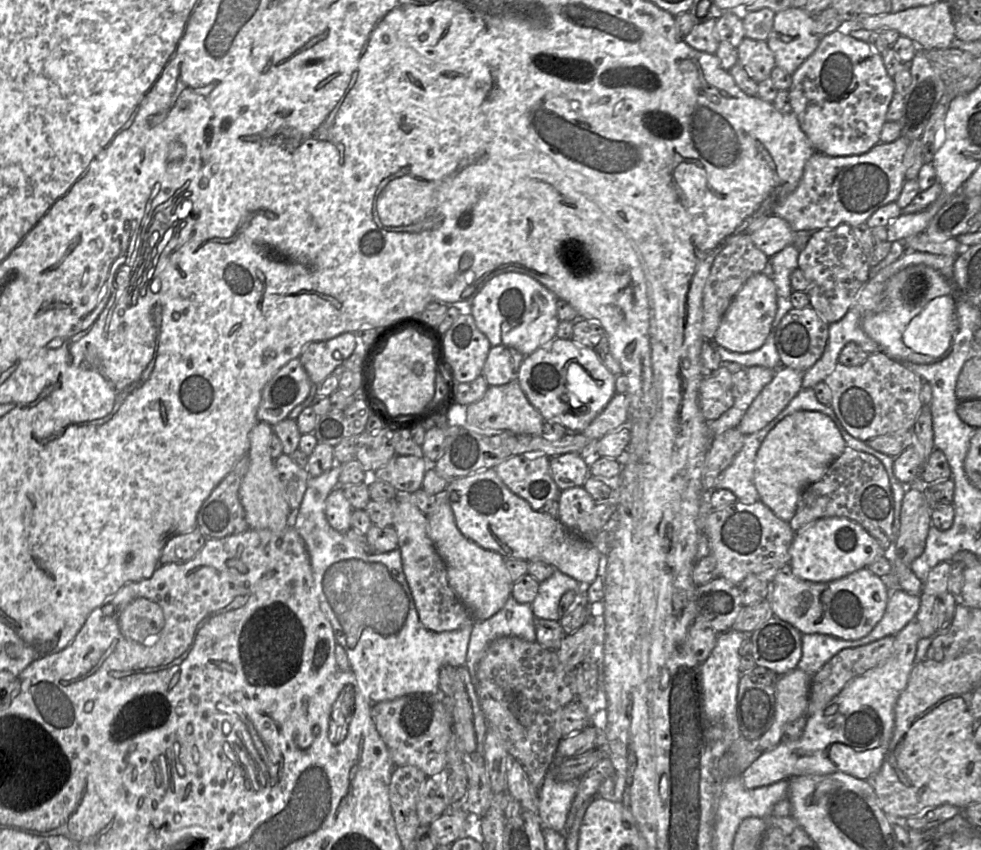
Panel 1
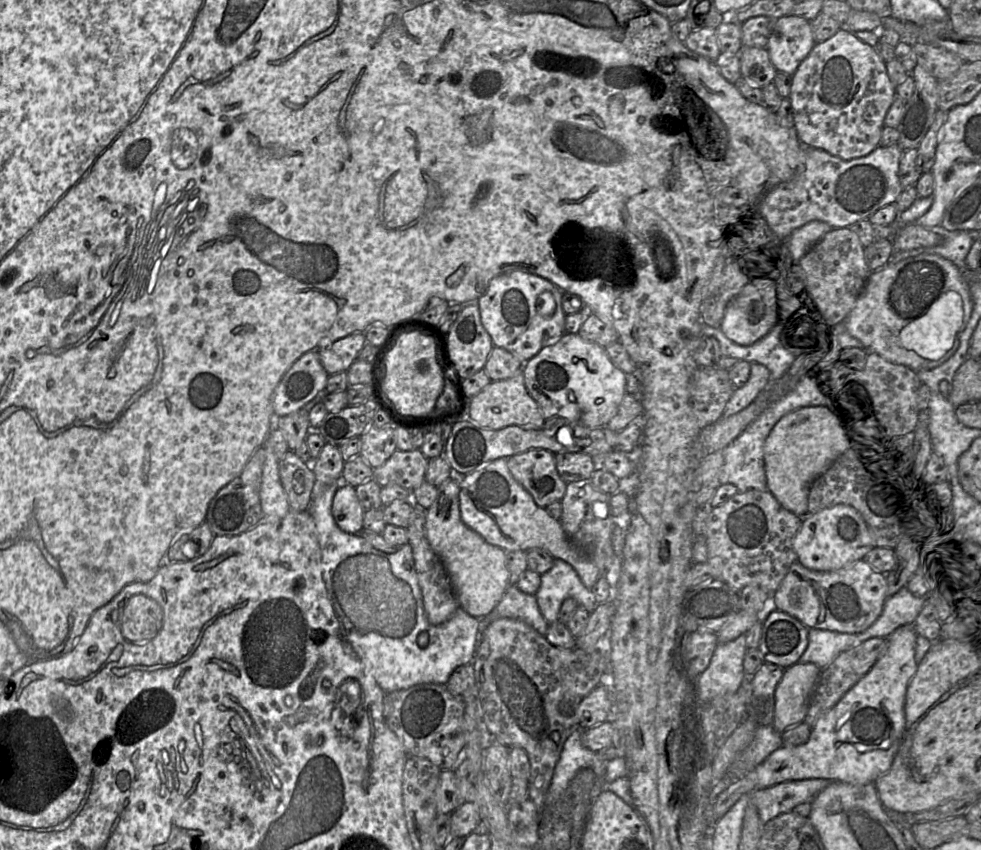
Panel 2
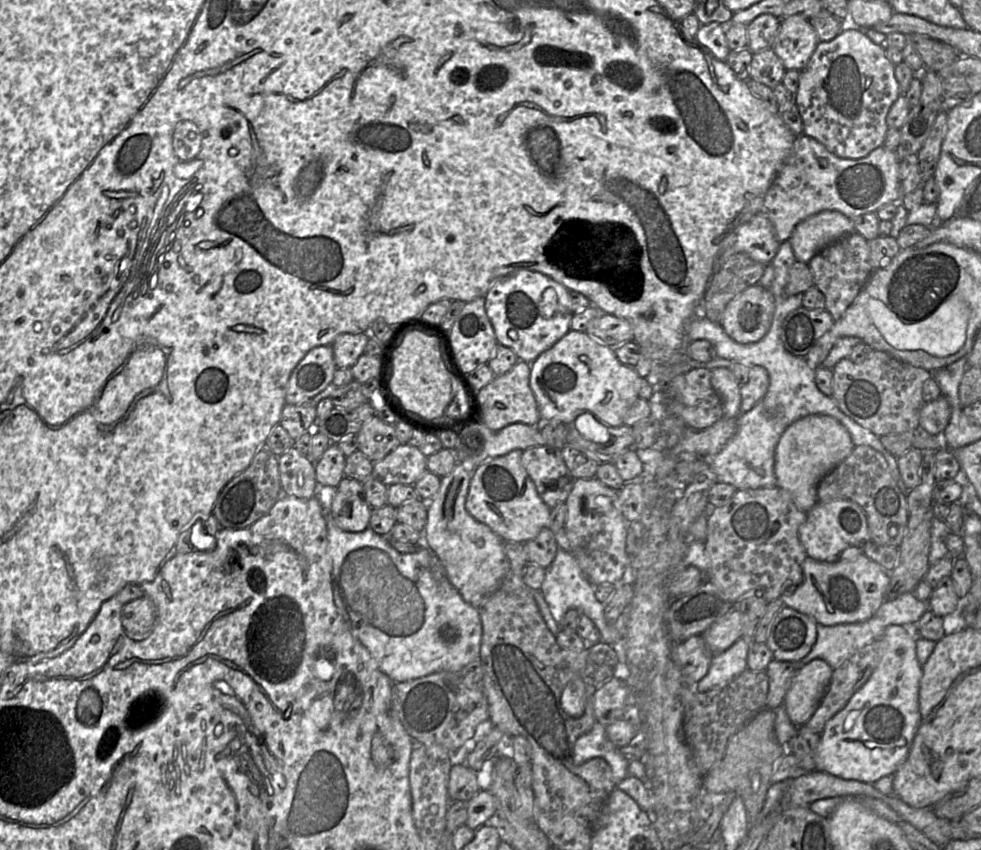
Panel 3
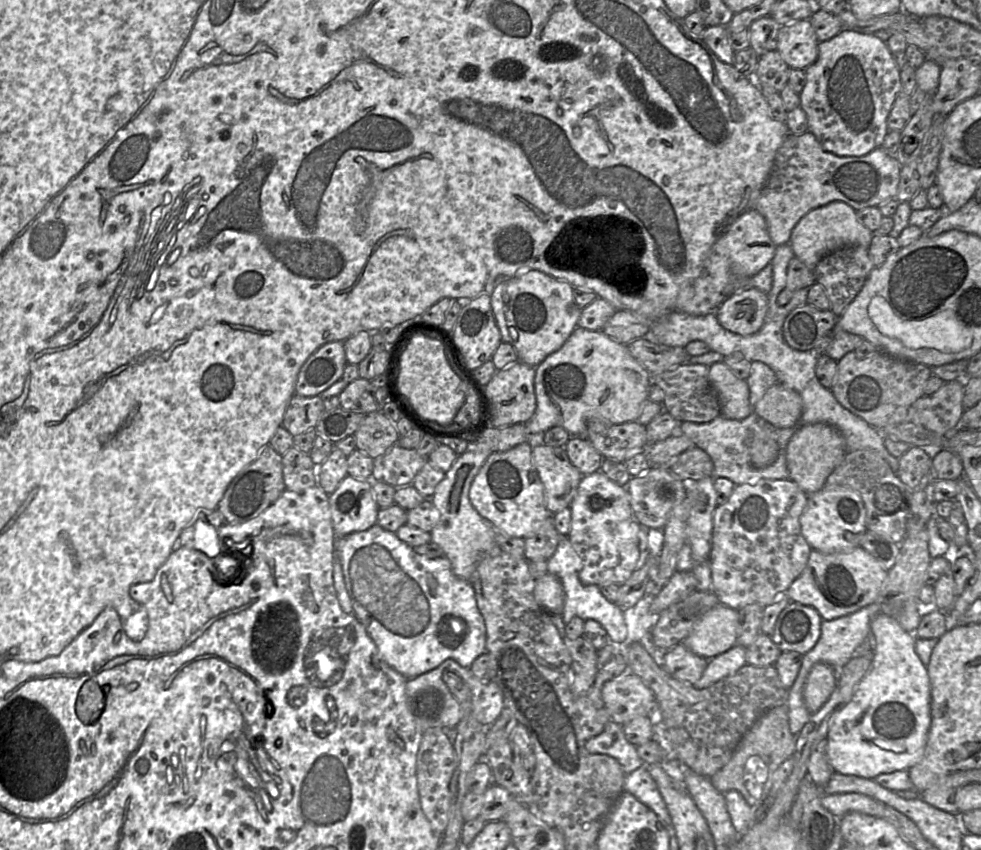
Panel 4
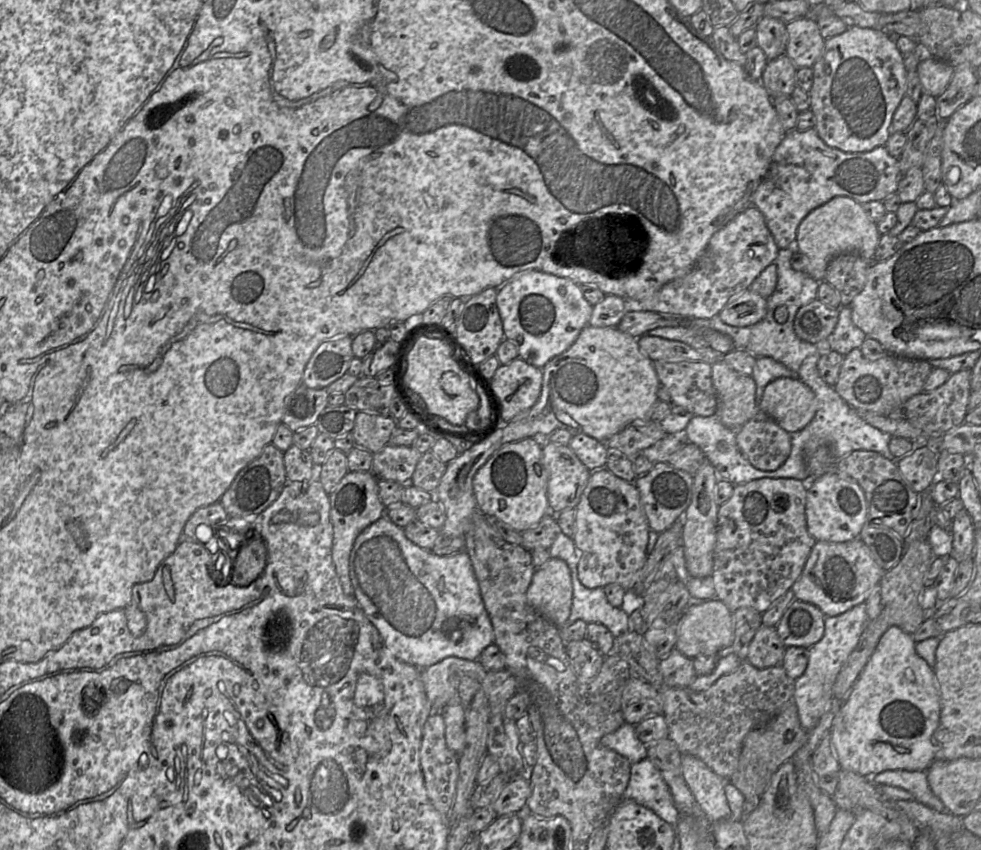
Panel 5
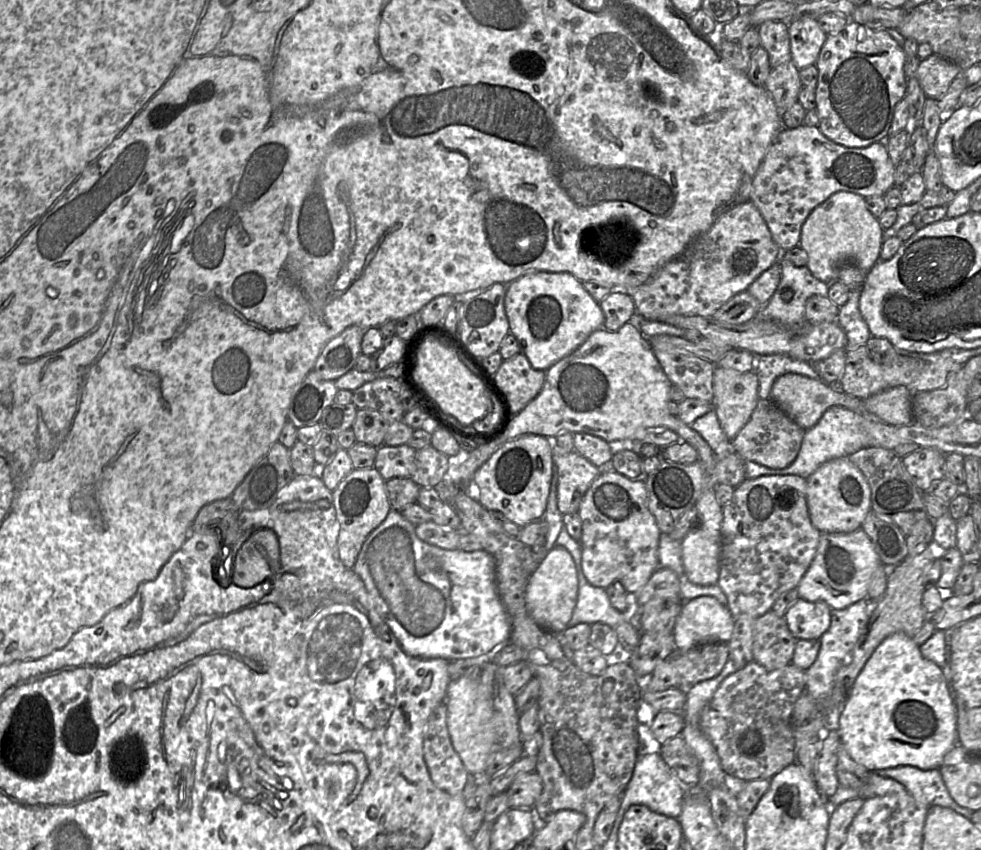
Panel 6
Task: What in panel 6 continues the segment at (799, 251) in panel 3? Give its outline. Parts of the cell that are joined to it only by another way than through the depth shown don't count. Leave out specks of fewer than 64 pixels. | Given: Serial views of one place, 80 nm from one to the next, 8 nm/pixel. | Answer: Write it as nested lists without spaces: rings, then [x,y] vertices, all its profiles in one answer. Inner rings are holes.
[[[840,191],[831,195],[812,210],[802,225],[799,246],[807,253],[807,268],[827,284],[837,281],[842,264],[853,262],[867,273],[880,261],[883,229],[879,220],[868,210],[865,198]]]

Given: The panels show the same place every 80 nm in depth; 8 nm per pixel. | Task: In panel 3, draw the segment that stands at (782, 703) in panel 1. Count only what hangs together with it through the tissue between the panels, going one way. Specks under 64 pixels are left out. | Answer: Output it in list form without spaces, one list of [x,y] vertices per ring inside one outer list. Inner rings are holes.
[[[814,659],[793,676],[783,706],[795,726],[804,725],[819,706],[830,683],[833,668]]]

